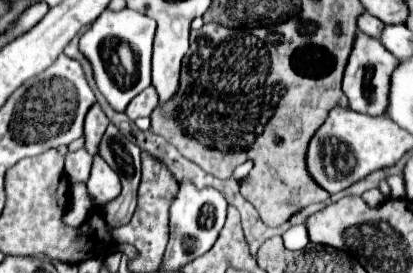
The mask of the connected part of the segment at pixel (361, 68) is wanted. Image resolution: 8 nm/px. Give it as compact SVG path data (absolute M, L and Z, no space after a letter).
M356 32L342 82L342 90L350 102L350 108L370 116L384 116L384 106L388 106L388 74L392 74L394 66L396 66L396 58L382 46L380 40Z

